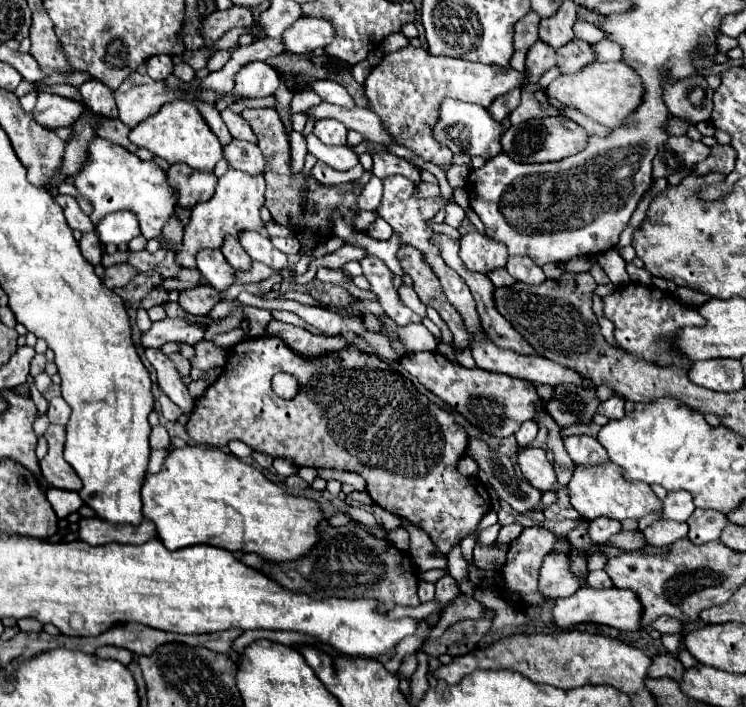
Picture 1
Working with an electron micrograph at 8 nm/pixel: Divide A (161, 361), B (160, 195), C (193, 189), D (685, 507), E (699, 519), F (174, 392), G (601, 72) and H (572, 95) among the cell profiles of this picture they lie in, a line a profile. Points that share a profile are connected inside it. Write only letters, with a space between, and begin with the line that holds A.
A F
B
C
D
E
G H

